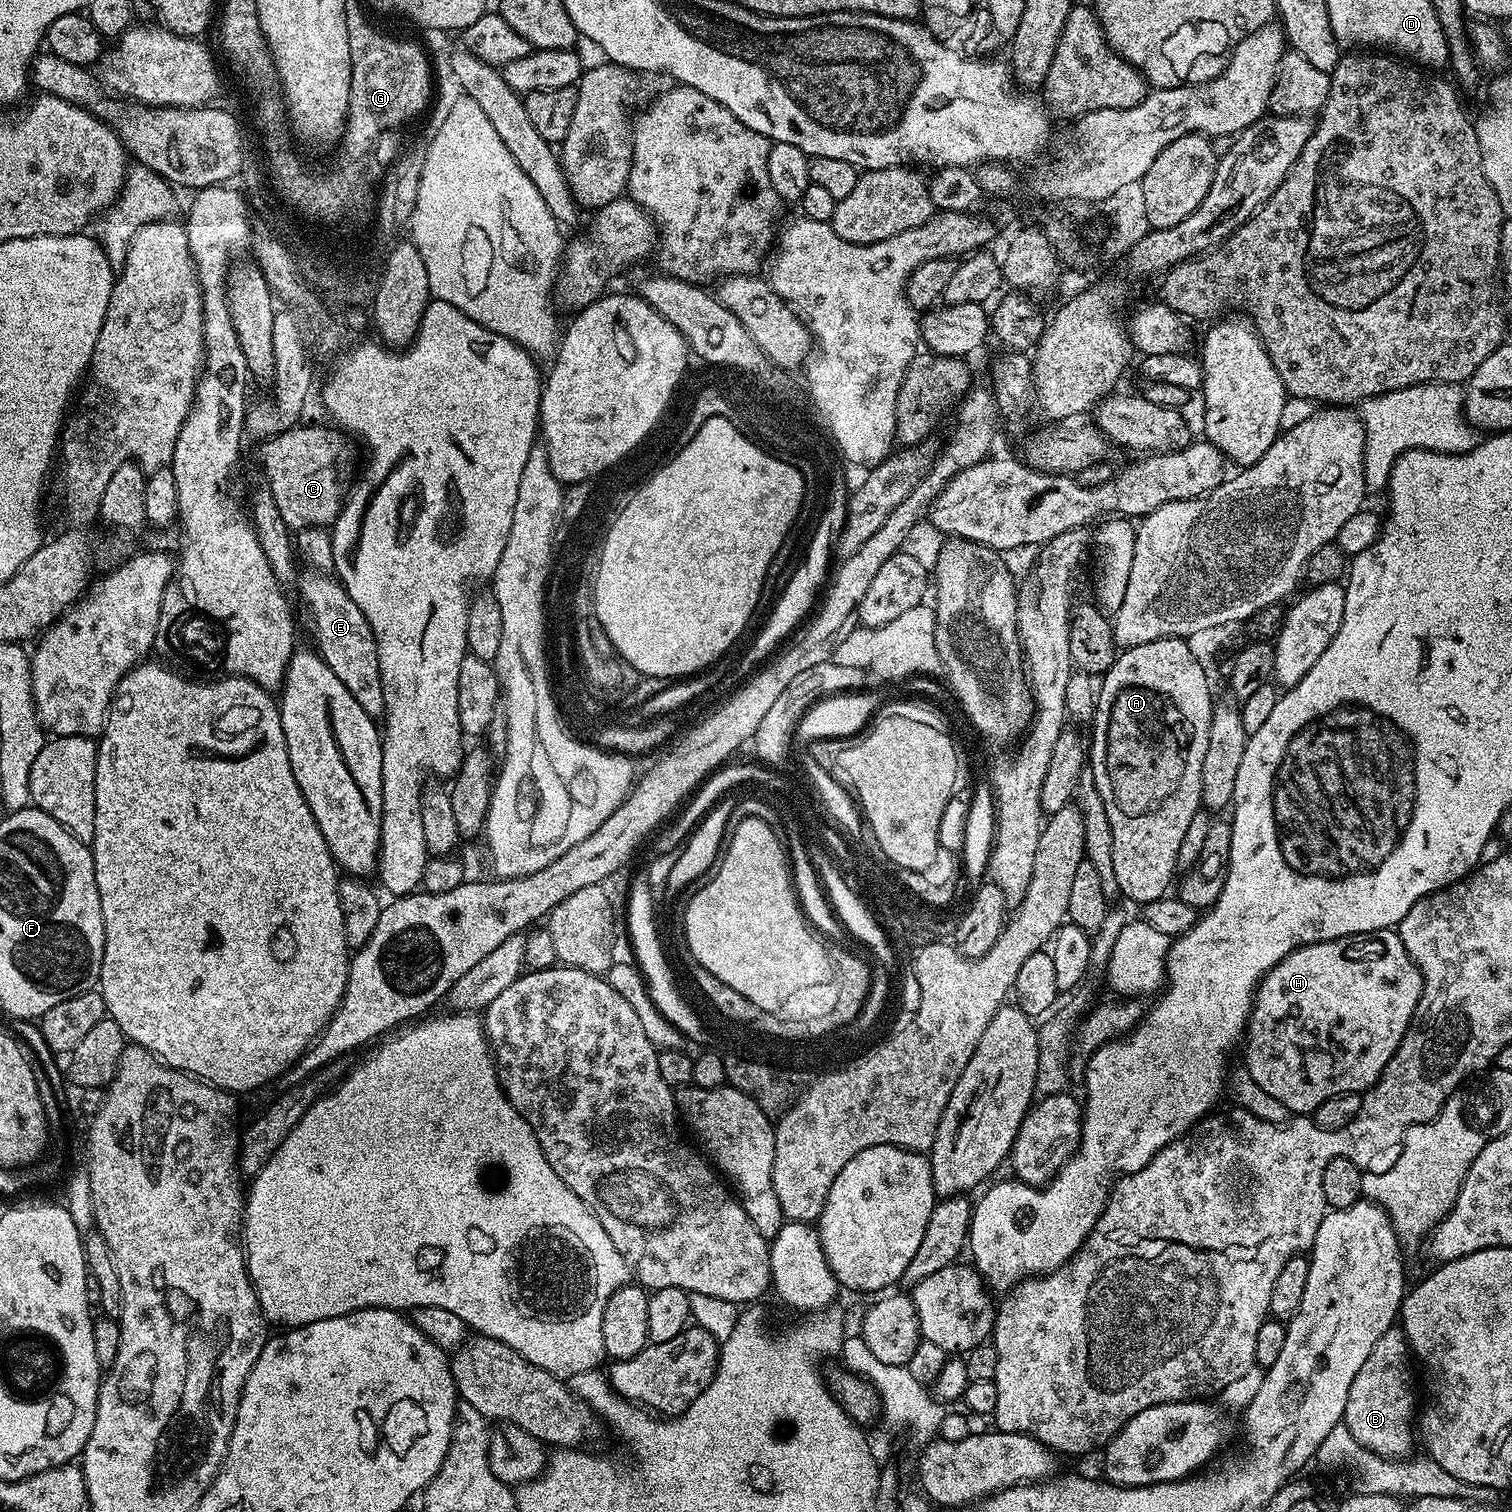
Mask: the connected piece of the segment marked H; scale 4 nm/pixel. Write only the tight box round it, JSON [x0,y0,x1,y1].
[1242,931,1424,1114]

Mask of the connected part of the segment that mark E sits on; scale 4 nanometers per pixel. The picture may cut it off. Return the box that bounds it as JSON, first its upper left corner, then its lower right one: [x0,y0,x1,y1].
[299,571,384,717]

